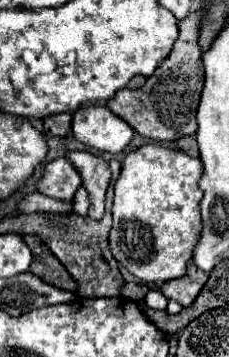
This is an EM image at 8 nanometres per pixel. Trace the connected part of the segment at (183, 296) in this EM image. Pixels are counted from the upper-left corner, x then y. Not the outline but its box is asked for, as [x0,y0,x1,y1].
[160,262,208,306]

